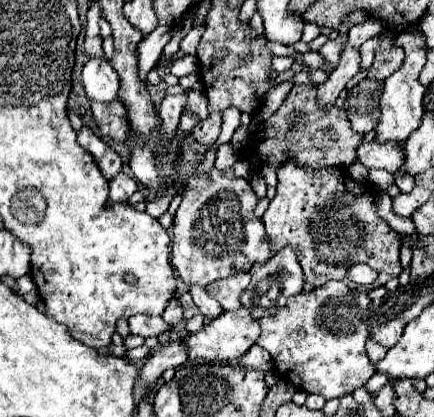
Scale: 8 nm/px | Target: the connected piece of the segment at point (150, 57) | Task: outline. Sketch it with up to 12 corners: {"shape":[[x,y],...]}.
{"shape":[[159,25],[139,43],[139,75],[157,65],[173,29]]}

